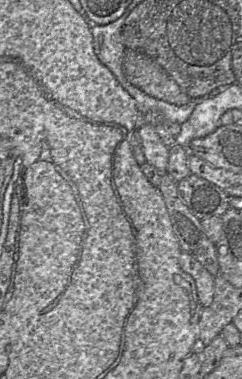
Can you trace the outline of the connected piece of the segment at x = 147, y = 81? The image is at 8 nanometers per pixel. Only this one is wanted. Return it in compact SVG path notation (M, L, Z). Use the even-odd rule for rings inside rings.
M125 49L124 74L149 96L178 106L192 100L155 60L141 52Z

